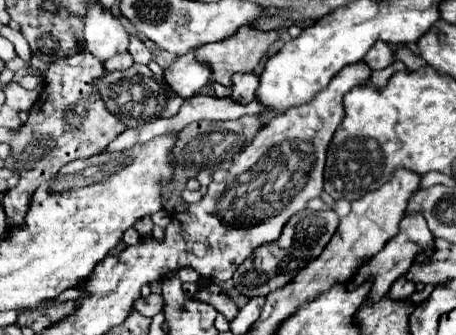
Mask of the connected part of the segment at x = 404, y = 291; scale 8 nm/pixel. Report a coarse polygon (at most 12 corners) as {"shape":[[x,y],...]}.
{"shape":[[405,275],[391,285],[389,297],[399,301],[415,293]]}

